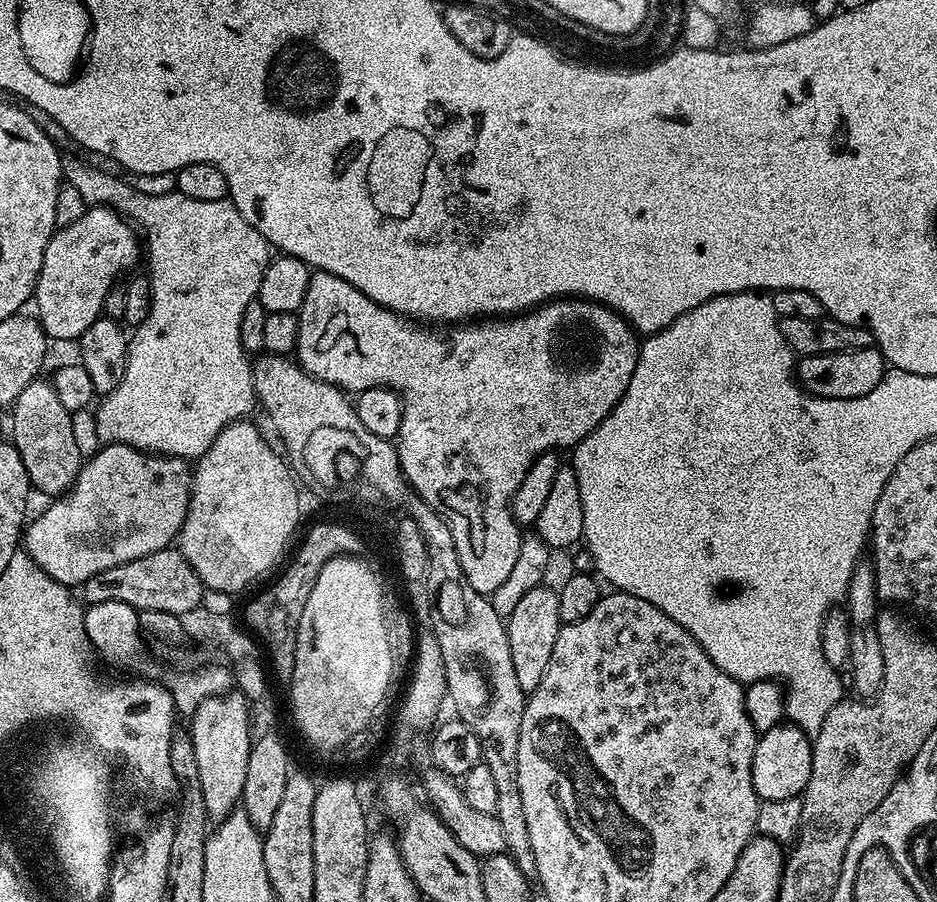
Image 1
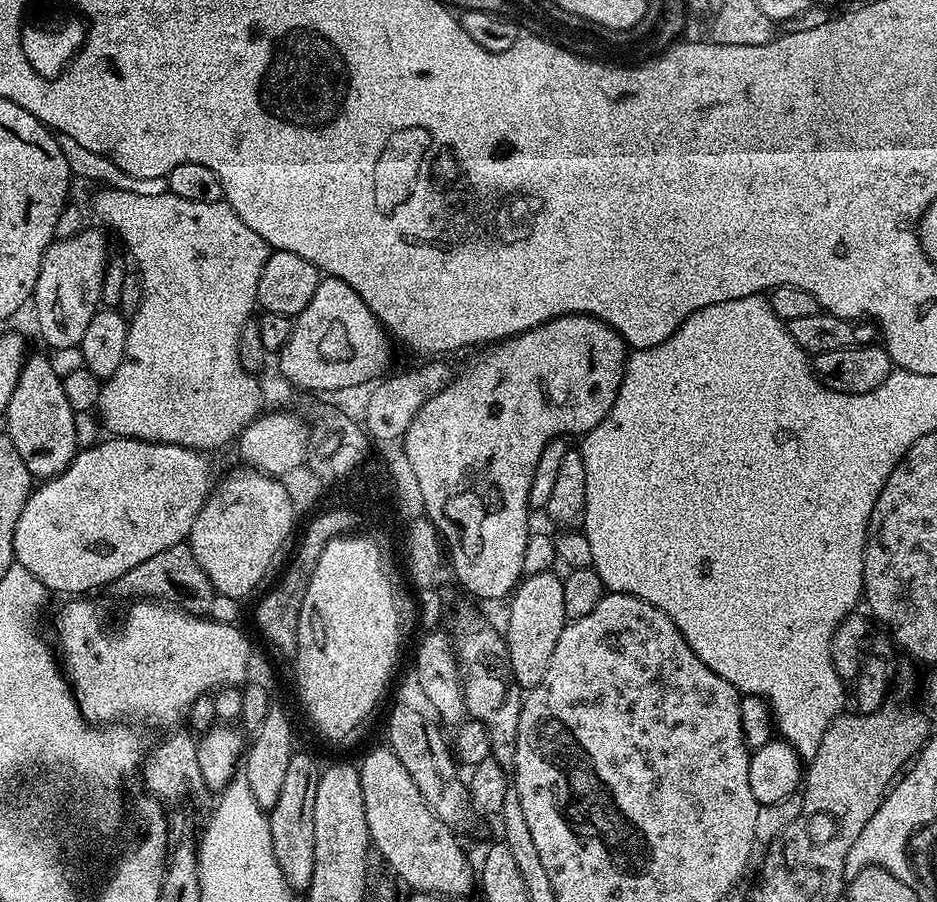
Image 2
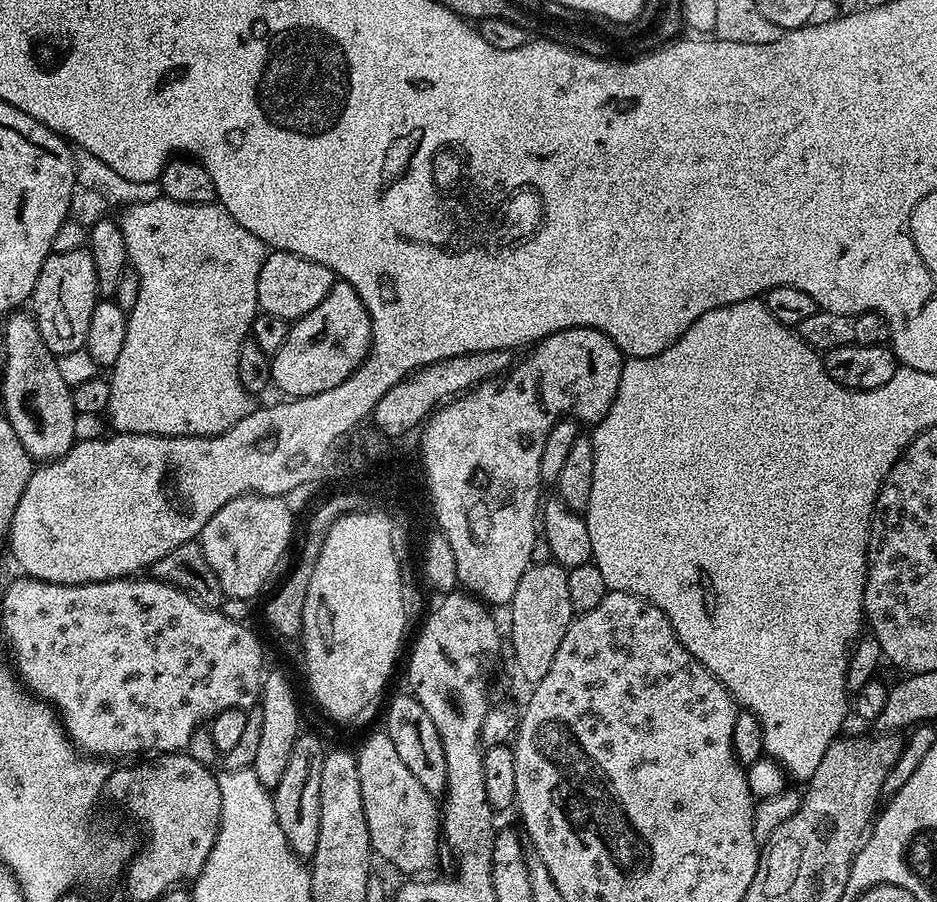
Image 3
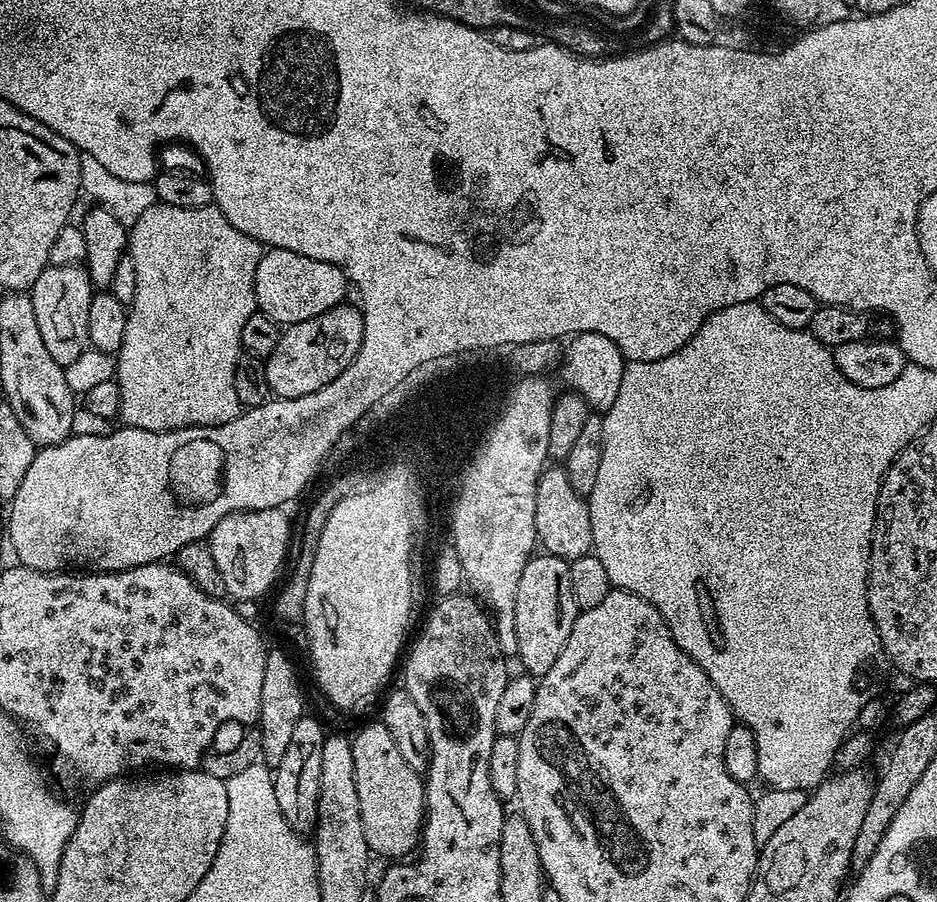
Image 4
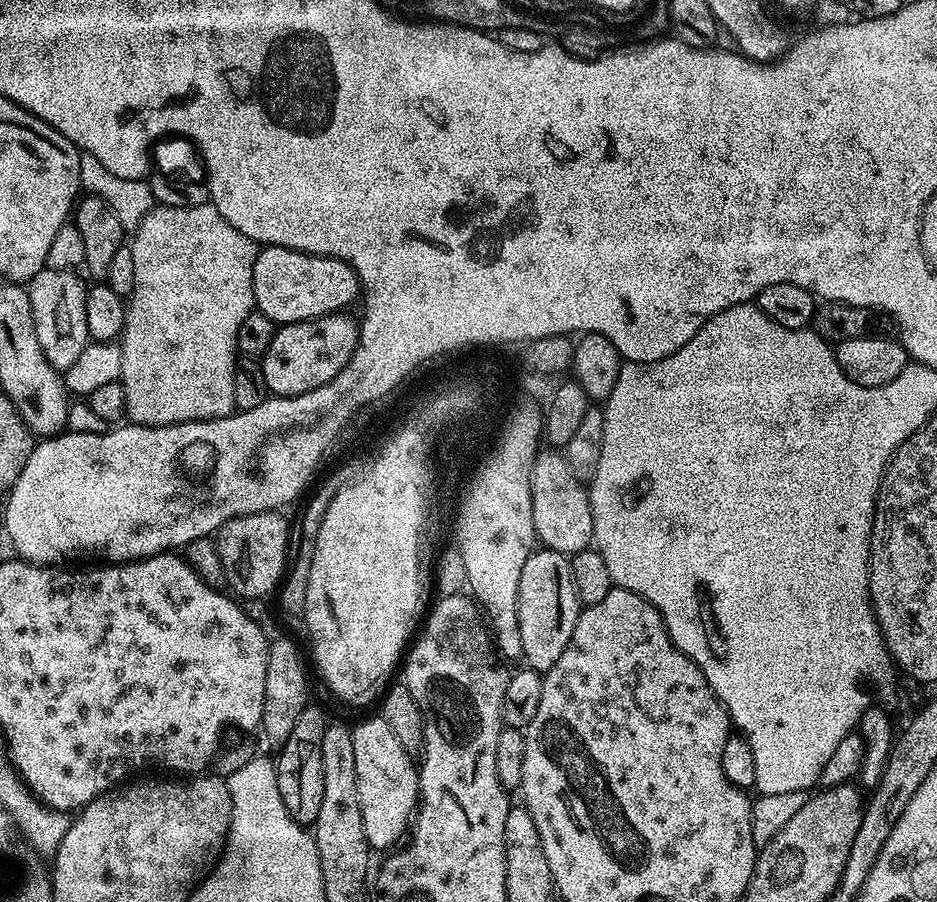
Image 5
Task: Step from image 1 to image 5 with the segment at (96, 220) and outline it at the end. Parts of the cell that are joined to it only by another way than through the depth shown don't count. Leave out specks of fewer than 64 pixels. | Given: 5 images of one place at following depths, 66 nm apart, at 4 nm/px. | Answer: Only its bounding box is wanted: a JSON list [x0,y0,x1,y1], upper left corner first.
[26,266,90,370]

